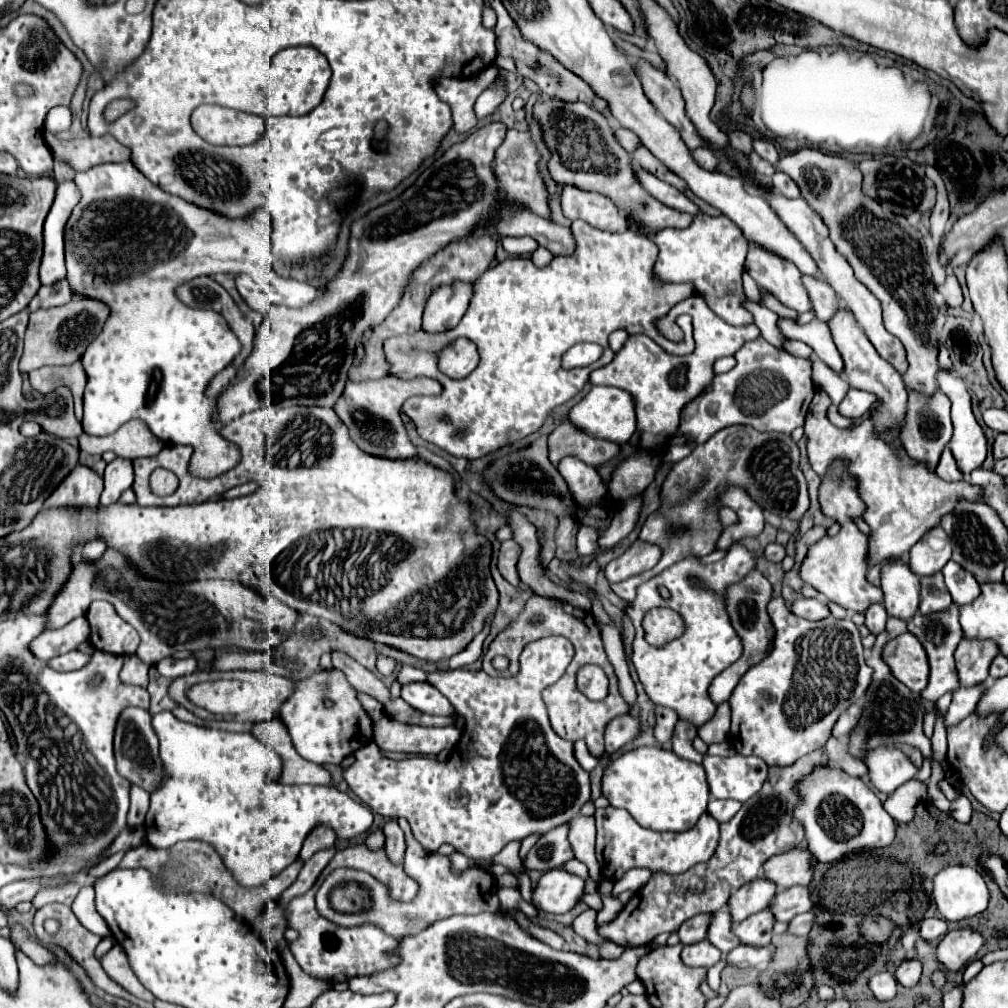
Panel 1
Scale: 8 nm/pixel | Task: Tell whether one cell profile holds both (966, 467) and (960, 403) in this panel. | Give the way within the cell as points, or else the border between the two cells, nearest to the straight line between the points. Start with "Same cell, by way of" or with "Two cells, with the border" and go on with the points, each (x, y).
Same cell, by way of (962, 435)

